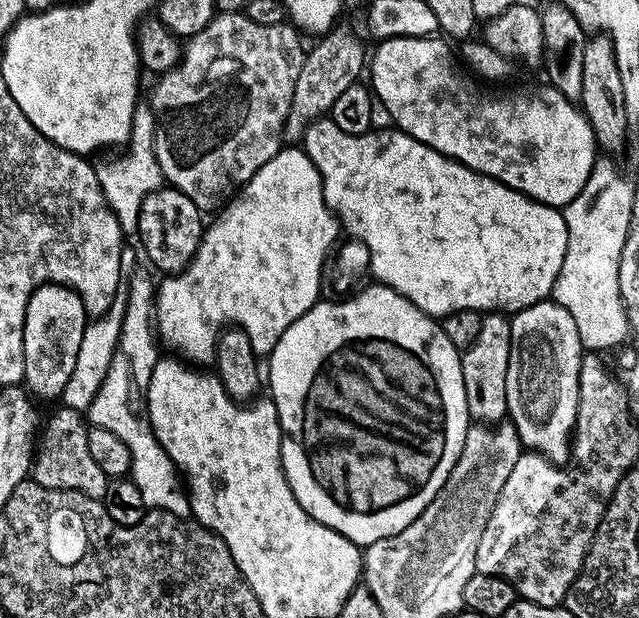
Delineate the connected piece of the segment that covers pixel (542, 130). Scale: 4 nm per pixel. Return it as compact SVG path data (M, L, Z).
M440 35L387 37L375 46L373 53L371 50L370 88L375 100L386 103L386 111L390 111L395 128L426 143L434 151L461 161L466 167L525 193L534 201L557 207L568 205L570 199L582 191L598 159L596 136L583 112L568 101L562 91L547 83L536 85L533 89L495 93L492 90L495 88L485 87L469 76L454 49L447 44L451 45Z

